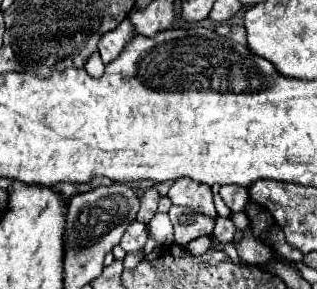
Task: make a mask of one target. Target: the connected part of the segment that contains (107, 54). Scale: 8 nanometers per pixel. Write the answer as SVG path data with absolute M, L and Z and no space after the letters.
M126 18L122 20L114 30L110 30L106 36L102 36L100 44L98 44L98 50L100 50L100 56L104 60L104 64L112 62L114 58L118 58L118 54L122 54L122 50L126 48L126 44L136 36L136 30L134 30L134 24Z

